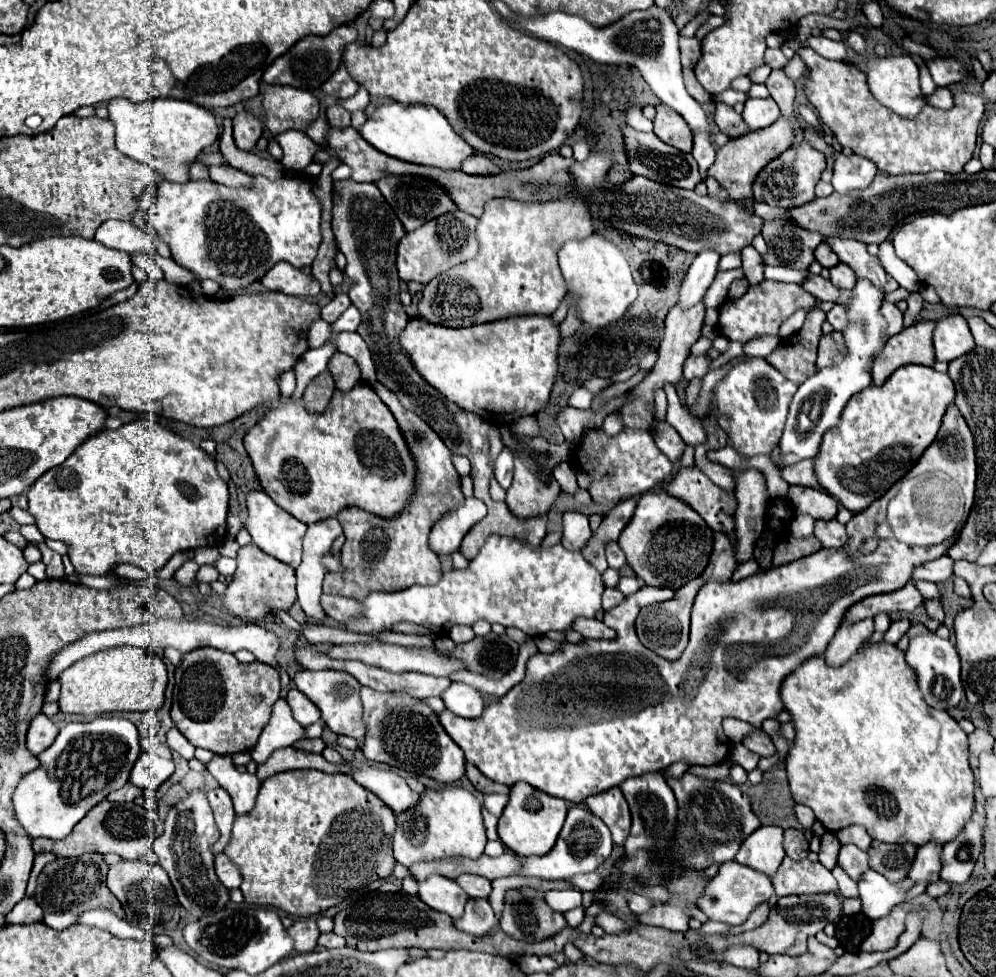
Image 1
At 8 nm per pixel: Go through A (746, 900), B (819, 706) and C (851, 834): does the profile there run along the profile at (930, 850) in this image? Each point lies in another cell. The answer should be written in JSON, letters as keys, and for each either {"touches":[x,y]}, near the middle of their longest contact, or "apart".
{"A":"apart","B":{"touches":[930,841]},"C":"apart"}

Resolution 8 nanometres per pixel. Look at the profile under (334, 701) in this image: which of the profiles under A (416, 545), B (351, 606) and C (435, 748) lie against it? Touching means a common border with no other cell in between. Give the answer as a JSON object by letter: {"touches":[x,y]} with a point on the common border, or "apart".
{"A":"apart","B":"apart","C":{"touches":[362,714]}}

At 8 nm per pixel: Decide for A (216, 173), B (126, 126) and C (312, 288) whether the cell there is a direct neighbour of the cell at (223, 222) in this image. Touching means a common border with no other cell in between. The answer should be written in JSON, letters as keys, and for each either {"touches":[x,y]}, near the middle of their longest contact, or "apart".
{"A":{"touches":[232,187]},"B":{"touches":[177,182]},"C":{"touches":[283,261]}}

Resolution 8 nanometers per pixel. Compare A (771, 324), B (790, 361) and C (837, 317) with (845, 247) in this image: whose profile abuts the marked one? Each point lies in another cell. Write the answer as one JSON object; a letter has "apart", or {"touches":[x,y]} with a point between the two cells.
{"A":"apart","B":"apart","C":"apart"}

